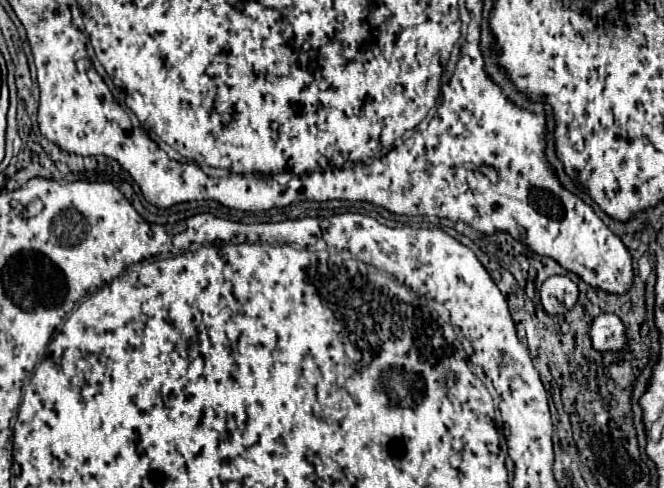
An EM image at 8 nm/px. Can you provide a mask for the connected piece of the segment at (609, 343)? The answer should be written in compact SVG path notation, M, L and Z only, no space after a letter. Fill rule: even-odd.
M615 313L599 315L591 325L591 341L595 351L625 351L629 337L623 321Z

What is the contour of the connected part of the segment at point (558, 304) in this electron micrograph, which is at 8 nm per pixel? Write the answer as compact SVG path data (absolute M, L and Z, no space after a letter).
M553 275L541 287L543 309L547 313L551 313L551 315L569 311L575 305L577 295L579 295L579 289L577 289L577 285L569 277Z

